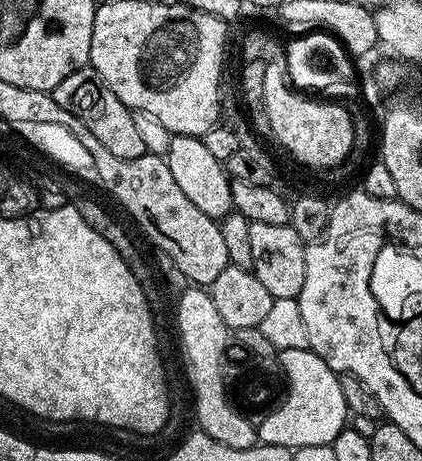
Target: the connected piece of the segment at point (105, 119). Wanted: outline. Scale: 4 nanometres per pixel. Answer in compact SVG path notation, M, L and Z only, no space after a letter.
M90 64L65 76L65 80L61 80L61 84L57 84L57 88L50 93L53 100L61 104L61 108L77 115L85 124L85 128L89 128L89 132L97 136L98 142L105 144L105 148L113 152L113 156L121 156L121 160L137 160L137 156L147 153L141 135L137 132L137 126L133 124L133 111L125 104L121 104L121 100L117 100L109 84L101 80L101 76Z

